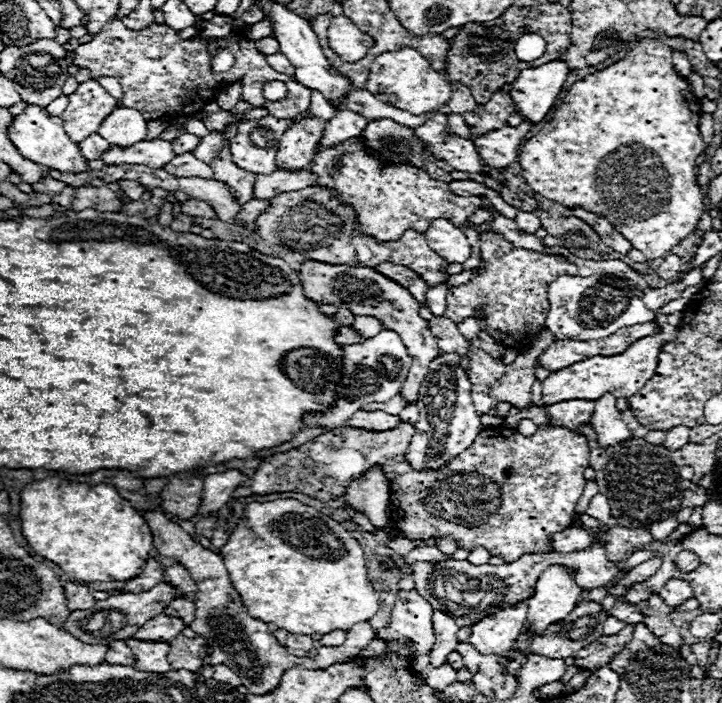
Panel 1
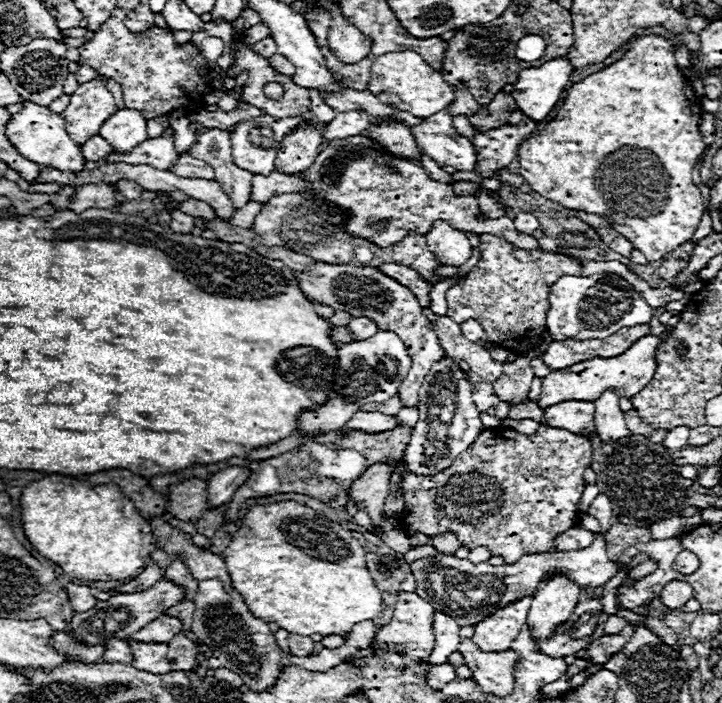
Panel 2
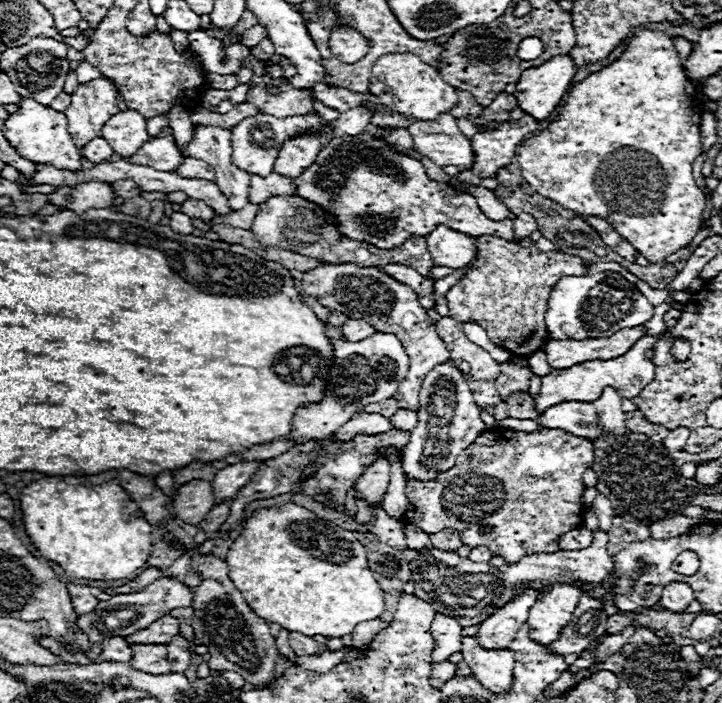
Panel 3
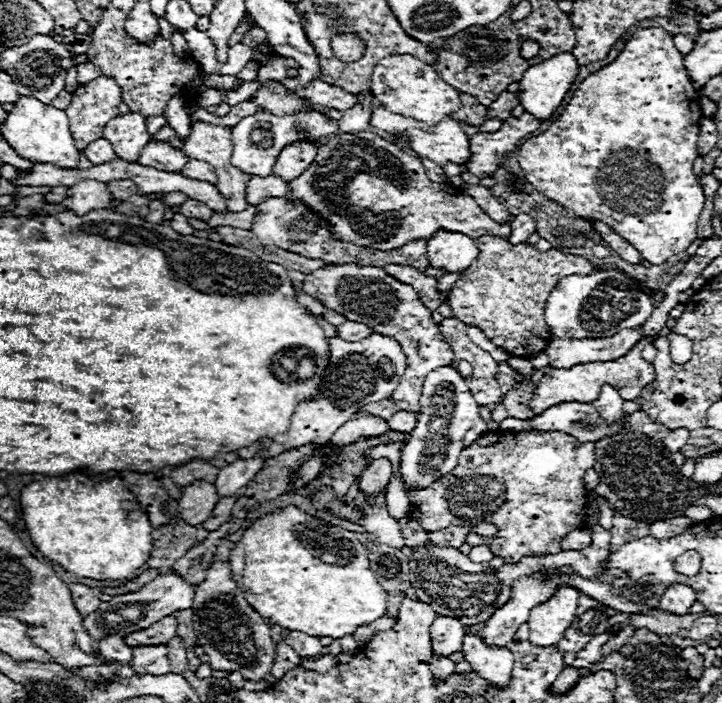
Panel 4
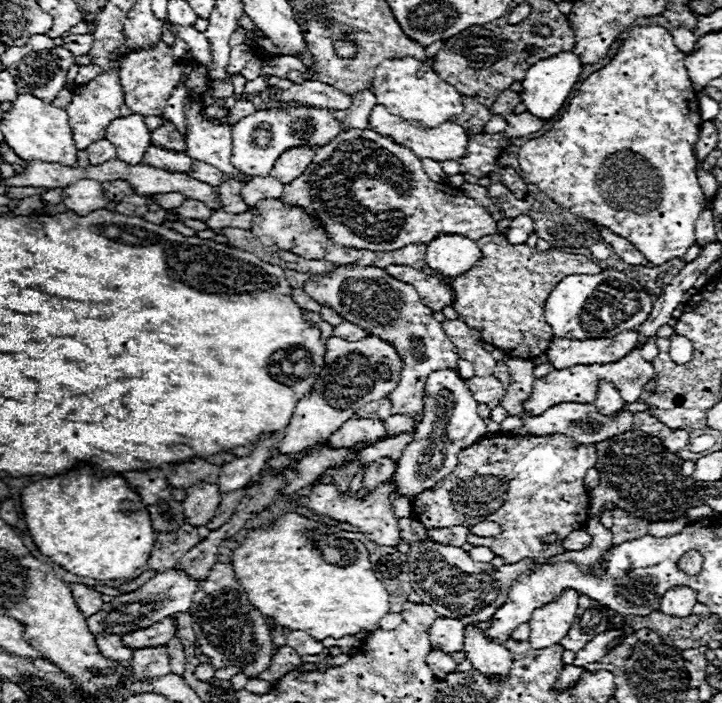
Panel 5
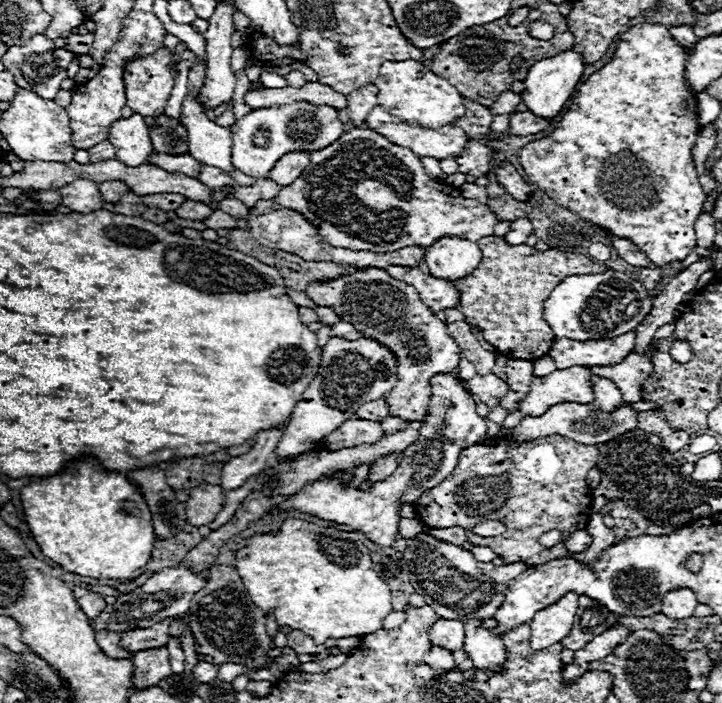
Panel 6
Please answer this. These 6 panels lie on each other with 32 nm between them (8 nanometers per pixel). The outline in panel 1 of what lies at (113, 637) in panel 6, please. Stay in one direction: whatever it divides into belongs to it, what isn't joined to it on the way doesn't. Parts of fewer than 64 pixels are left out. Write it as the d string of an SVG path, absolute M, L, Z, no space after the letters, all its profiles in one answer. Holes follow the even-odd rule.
M110 642L110 644L108 644L108 652L106 652L106 662L132 666L132 664L134 664L134 654L132 654L132 650L126 646L126 642Z

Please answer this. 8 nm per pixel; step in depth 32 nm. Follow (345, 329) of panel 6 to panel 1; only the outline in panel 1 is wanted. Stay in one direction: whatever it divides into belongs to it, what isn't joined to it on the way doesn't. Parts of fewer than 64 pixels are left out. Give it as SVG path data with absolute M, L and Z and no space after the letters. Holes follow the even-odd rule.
M358 316L358 318L354 318L352 328L358 334L362 334L364 338L370 338L370 336L374 336L374 334L378 334L382 330L382 324L372 316Z

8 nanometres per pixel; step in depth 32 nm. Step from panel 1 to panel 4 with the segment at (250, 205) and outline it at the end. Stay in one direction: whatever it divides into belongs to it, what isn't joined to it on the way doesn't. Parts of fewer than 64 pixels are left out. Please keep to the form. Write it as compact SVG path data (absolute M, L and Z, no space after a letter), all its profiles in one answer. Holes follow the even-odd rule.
M248 206L244 212L216 212L212 218L206 222L210 228L214 226L242 226L250 228L252 220L256 214L256 206Z

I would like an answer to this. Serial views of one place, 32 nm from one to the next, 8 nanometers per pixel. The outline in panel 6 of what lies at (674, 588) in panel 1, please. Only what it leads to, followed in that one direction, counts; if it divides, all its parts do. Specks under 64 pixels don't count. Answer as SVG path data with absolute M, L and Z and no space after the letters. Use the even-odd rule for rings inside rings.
M688 588L672 590L662 600L662 614L668 618L690 618L694 616L694 608L698 606L696 594Z

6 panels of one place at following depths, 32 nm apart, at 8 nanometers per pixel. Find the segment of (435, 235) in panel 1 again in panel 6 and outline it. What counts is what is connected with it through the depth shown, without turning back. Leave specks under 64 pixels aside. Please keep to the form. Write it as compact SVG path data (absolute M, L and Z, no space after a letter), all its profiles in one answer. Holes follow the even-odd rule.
M442 238L426 250L426 264L434 278L456 282L472 274L482 258L476 242L462 238Z

